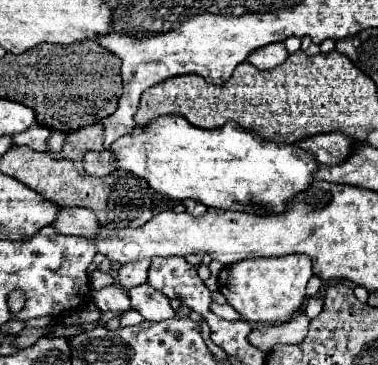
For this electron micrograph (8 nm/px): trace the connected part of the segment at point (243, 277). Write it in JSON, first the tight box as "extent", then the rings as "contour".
{"extent":[219,255,311,323],"contour":[[[307,255],[245,259],[221,269],[219,291],[249,323],[285,323],[301,309],[305,301],[305,285],[311,275],[311,259]]]}

